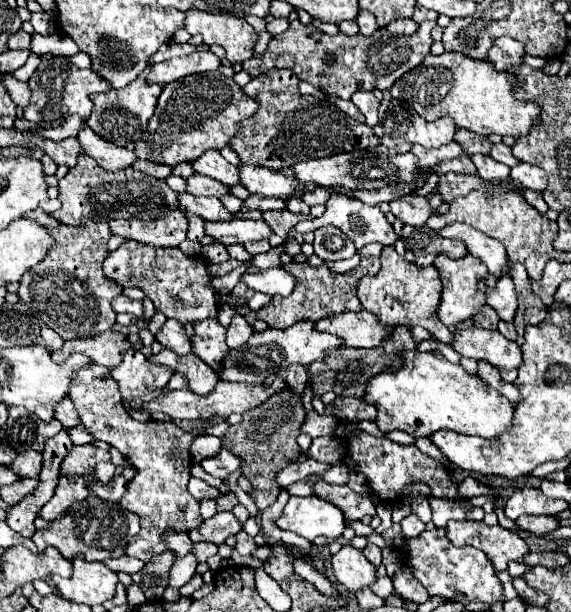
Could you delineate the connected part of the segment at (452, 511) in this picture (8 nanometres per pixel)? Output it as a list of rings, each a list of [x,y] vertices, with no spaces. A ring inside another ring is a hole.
[[[430,498],[430,508],[432,508],[432,522],[438,528],[446,528],[448,520],[464,520],[464,510],[460,502],[446,502],[444,498]]]

